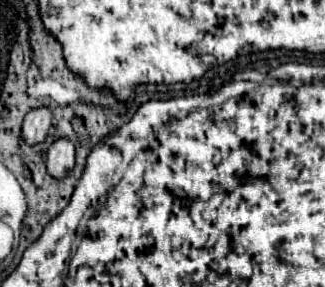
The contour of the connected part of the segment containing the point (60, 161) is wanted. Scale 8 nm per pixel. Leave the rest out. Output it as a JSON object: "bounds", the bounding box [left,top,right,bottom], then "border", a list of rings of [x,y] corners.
{"bounds":[47,139,75,179],"border":[[[57,139],[47,153],[47,171],[55,179],[63,179],[75,165],[75,147],[69,139]]]}

